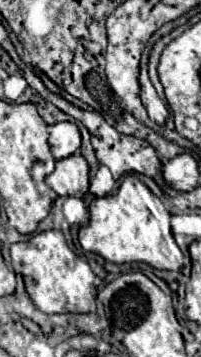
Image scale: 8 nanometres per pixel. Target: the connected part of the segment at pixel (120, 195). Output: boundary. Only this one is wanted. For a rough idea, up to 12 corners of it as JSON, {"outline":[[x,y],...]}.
{"outline":[[137,176],[93,198],[85,250],[181,270],[171,214]]}

